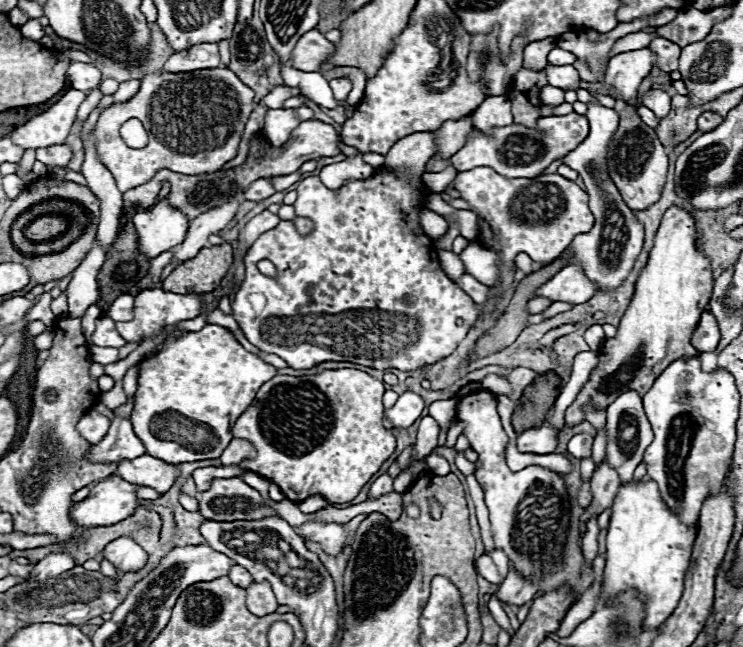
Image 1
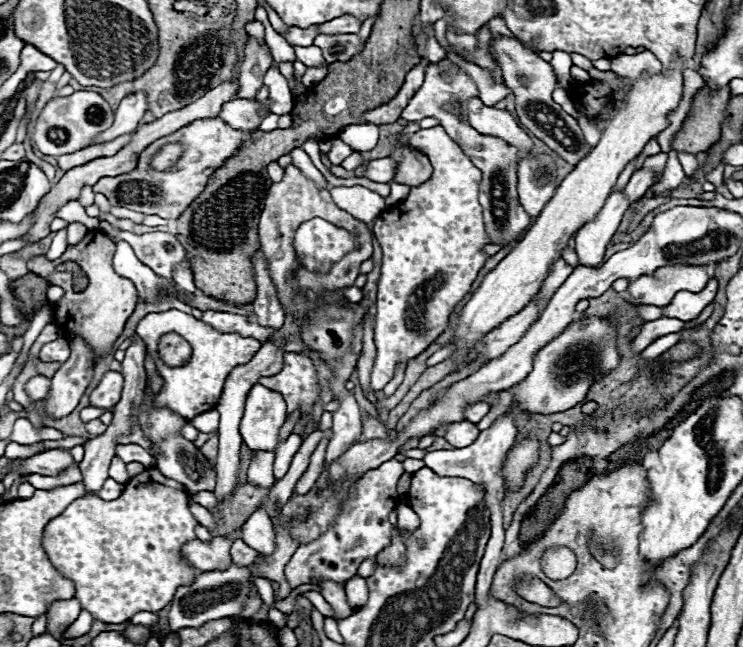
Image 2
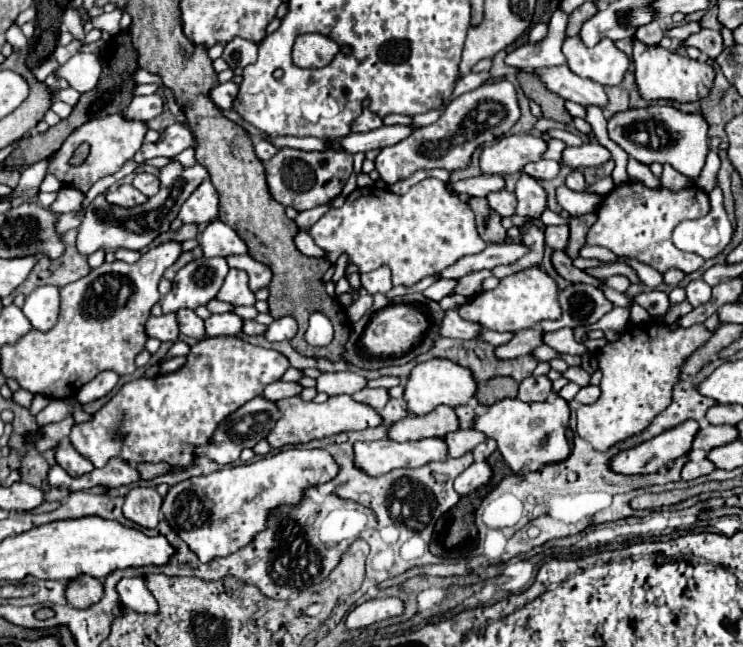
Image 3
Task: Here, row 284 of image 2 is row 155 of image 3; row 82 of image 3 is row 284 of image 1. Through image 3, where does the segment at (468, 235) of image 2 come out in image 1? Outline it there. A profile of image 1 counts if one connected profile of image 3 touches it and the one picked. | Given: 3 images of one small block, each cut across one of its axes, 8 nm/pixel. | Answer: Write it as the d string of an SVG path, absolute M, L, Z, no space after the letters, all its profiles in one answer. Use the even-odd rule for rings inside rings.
M474 168L468 172L458 172L454 188L476 214L476 242L494 252L500 260L500 282L490 286L498 288L498 294L494 296L496 300L500 300L514 282L516 254L524 252L536 264L548 266L572 244L578 234L586 234L594 226L594 214L588 206L588 194L560 174L506 180L490 168Z

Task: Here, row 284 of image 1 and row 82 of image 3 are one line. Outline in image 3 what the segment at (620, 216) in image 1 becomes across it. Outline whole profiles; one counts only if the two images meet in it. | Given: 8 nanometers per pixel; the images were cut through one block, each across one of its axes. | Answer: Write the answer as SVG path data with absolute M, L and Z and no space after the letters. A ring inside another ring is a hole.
M574 36L564 40L562 52L568 58L568 66L574 74L590 78L602 86L620 84L624 72L632 64L630 58L620 52L612 40L602 40L588 48L580 36Z

